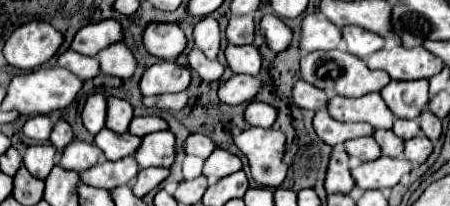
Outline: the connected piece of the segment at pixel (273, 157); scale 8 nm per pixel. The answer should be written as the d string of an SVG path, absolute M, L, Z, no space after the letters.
M250 128L234 136L234 144L246 154L252 178L258 186L278 188L288 172L284 162L286 136L278 130Z

